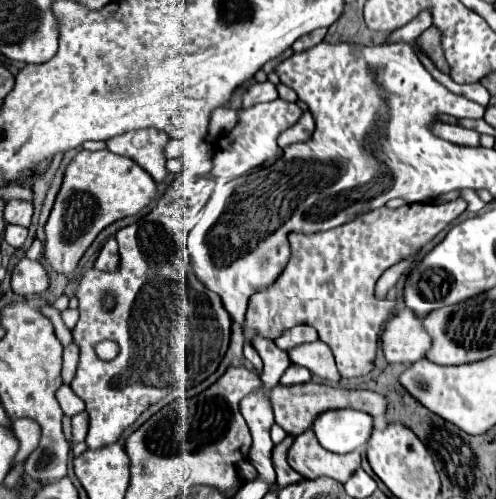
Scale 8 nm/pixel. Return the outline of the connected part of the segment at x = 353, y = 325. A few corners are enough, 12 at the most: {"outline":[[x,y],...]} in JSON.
{"outline":[[376,208],[290,234],[244,342],[308,324],[344,378],[374,368],[380,272],[466,210]]}

